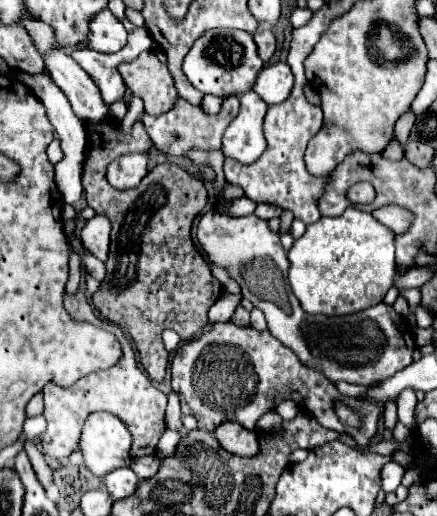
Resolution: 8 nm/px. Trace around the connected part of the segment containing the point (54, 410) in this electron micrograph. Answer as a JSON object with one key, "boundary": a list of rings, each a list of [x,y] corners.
{"boundary":[[[77,290],[75,294],[67,294],[65,292],[65,310],[73,316],[73,318],[87,318],[91,324],[101,326],[109,332],[113,332],[121,346],[125,356],[121,358],[121,362],[107,370],[107,372],[95,372],[89,374],[85,378],[81,378],[77,384],[73,384],[71,388],[59,388],[59,386],[45,386],[43,388],[43,396],[45,396],[45,420],[47,420],[47,430],[41,438],[41,450],[45,456],[49,456],[51,460],[55,460],[53,464],[61,464],[63,458],[69,458],[75,450],[77,450],[77,424],[83,424],[87,420],[89,414],[97,412],[97,410],[109,410],[111,414],[115,414],[117,418],[121,418],[129,430],[133,432],[133,441],[131,446],[131,458],[139,458],[139,456],[153,456],[157,442],[165,430],[165,406],[167,406],[167,396],[157,390],[151,380],[137,368],[135,362],[135,352],[129,344],[129,340],[125,338],[123,330],[111,322],[103,322],[99,320],[91,306],[89,300],[85,296],[83,290]]]}

